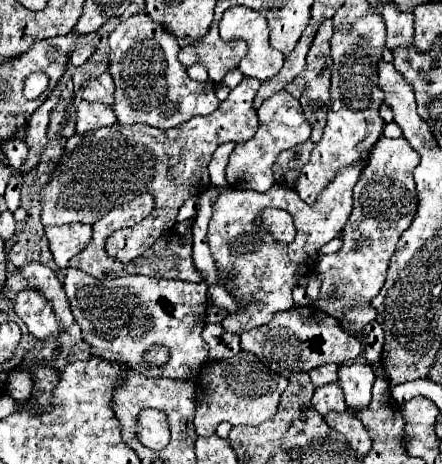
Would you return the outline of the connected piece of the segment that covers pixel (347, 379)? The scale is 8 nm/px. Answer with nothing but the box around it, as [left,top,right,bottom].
[338,363,376,409]

